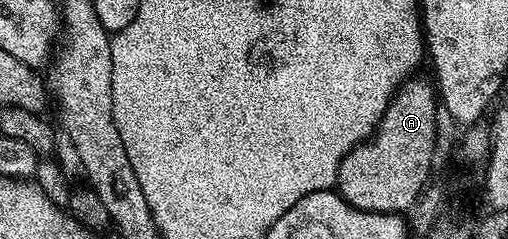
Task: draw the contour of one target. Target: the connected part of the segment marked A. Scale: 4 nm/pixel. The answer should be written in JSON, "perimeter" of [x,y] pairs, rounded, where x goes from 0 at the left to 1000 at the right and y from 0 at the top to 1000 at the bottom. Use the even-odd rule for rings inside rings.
{"perimeter":[[[821,322],[803,331],[793,343],[789,368],[781,377],[774,414],[768,423],[764,452],[750,502],[744,510],[744,527],[738,540],[736,569],[726,586],[713,594],[691,632],[677,669],[671,674],[669,715],[665,720],[663,795],[675,828],[689,858],[701,862],[709,879],[724,879],[734,891],[799,891],[805,887],[815,858],[821,854],[825,824],[831,816],[837,782],[841,778],[841,749],[844,732],[850,732],[850,640],[856,607],[856,464],[862,444],[862,406],[856,368],[835,343],[819,331]]]}

